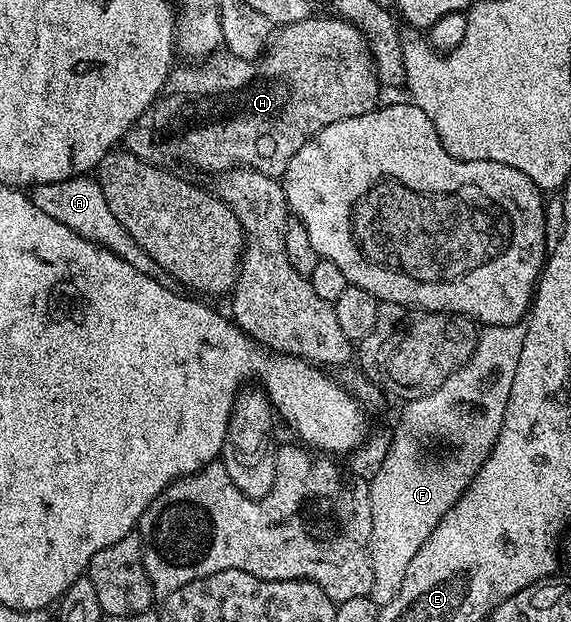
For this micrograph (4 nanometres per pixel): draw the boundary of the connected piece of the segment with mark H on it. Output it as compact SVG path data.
M311 17L307 21L295 21L295 25L280 28L272 36L269 46L258 59L240 59L228 53L214 53L207 59L194 62L192 65L185 65L189 67L174 66L173 70L169 72L163 89L155 97L155 101L151 101L148 109L125 134L124 150L141 161L153 163L157 167L182 163L185 167L194 167L197 171L213 171L212 173L232 171L234 167L250 167L264 175L284 176L287 165L291 165L291 157L295 157L295 153L299 153L299 149L303 149L303 145L307 145L307 141L311 141L311 137L315 137L315 133L319 133L327 125L335 125L335 121L343 121L347 117L359 117L363 113L376 111L379 106L377 98L383 94L381 80L377 78L377 66L373 64L373 55L369 51L369 46L361 30L348 23L346 19L317 18Z

